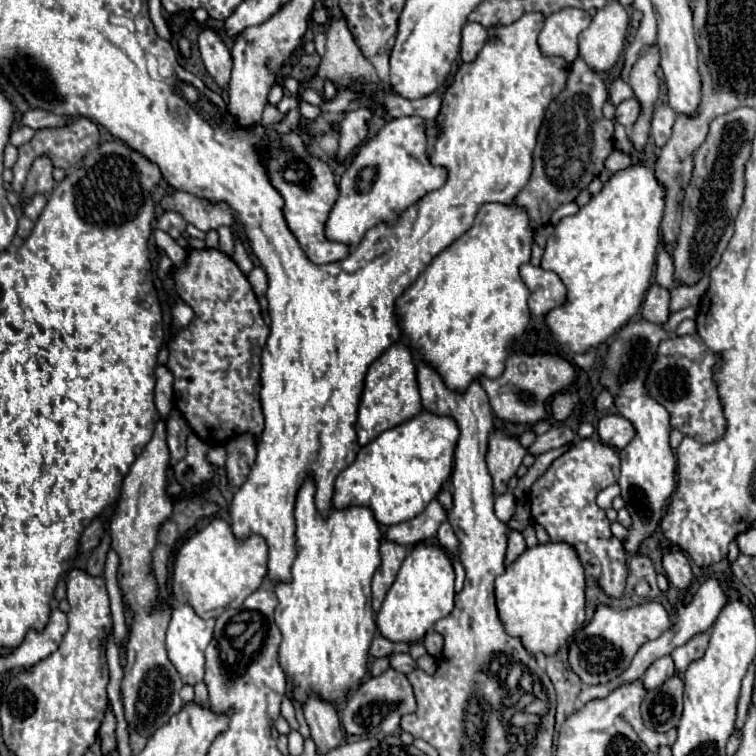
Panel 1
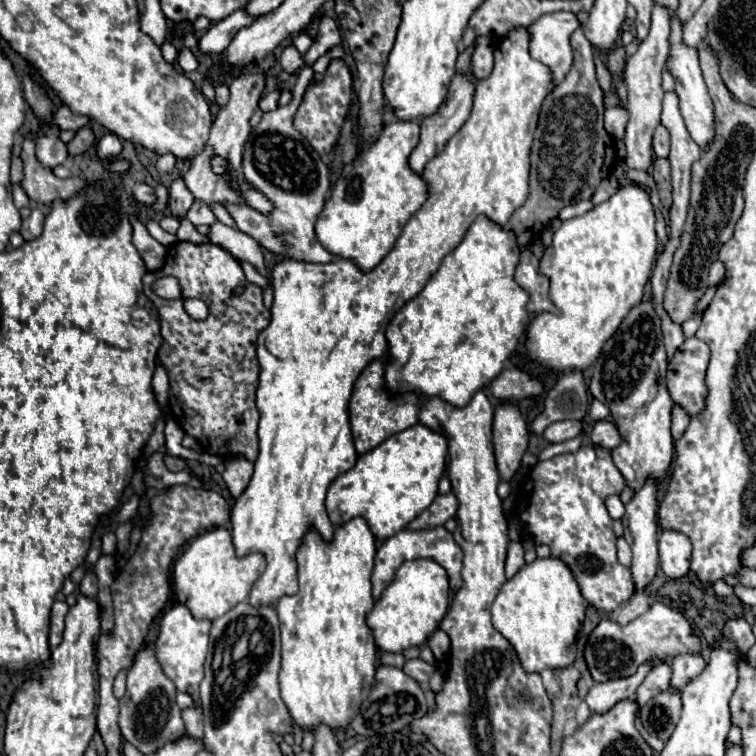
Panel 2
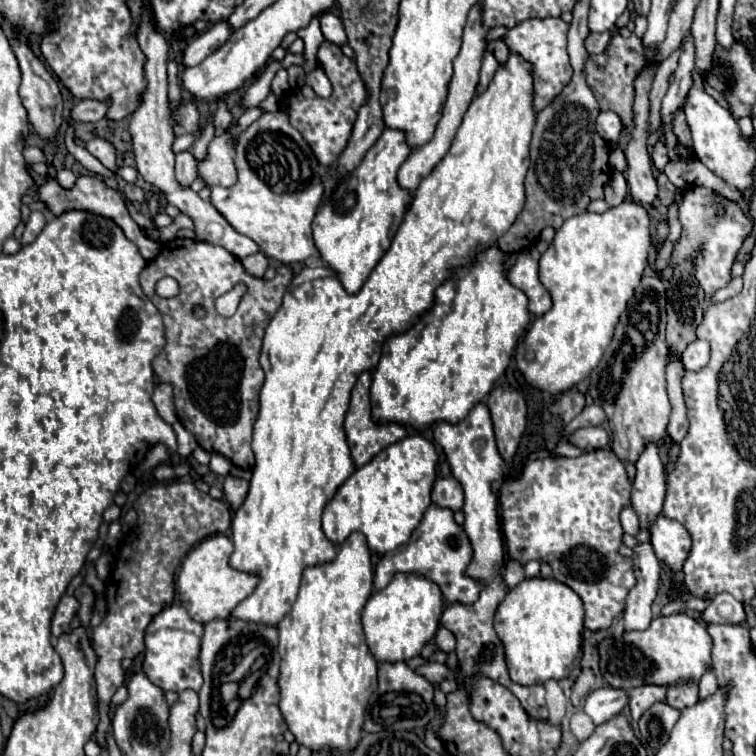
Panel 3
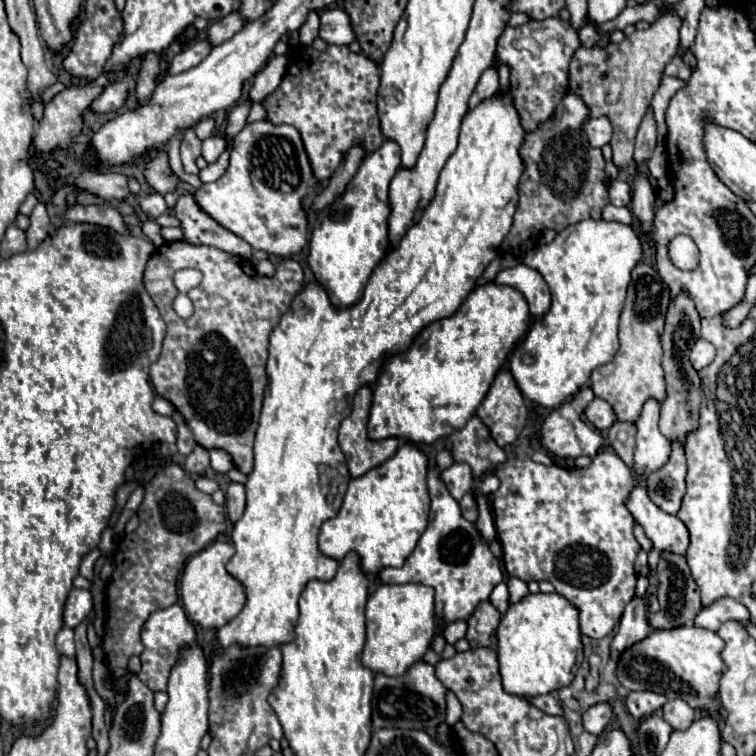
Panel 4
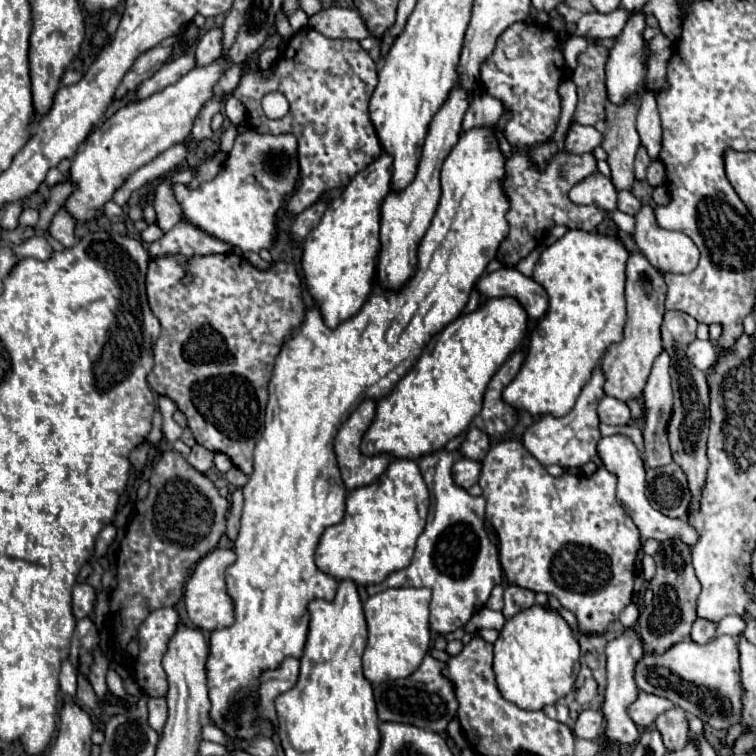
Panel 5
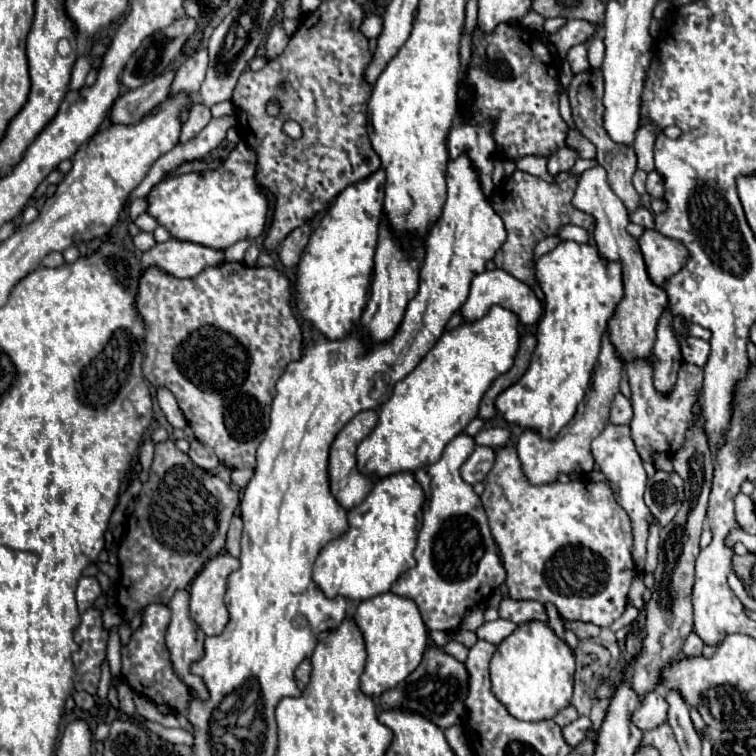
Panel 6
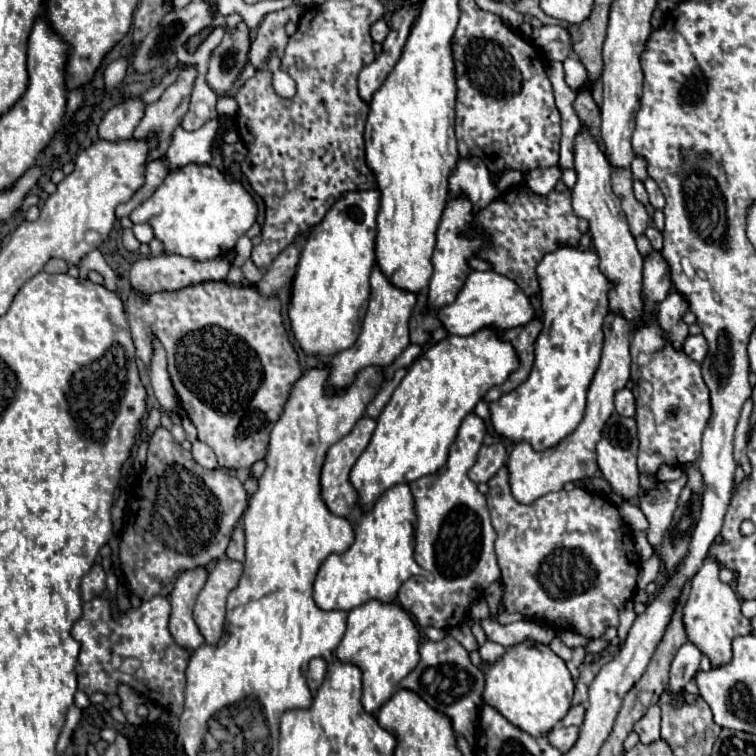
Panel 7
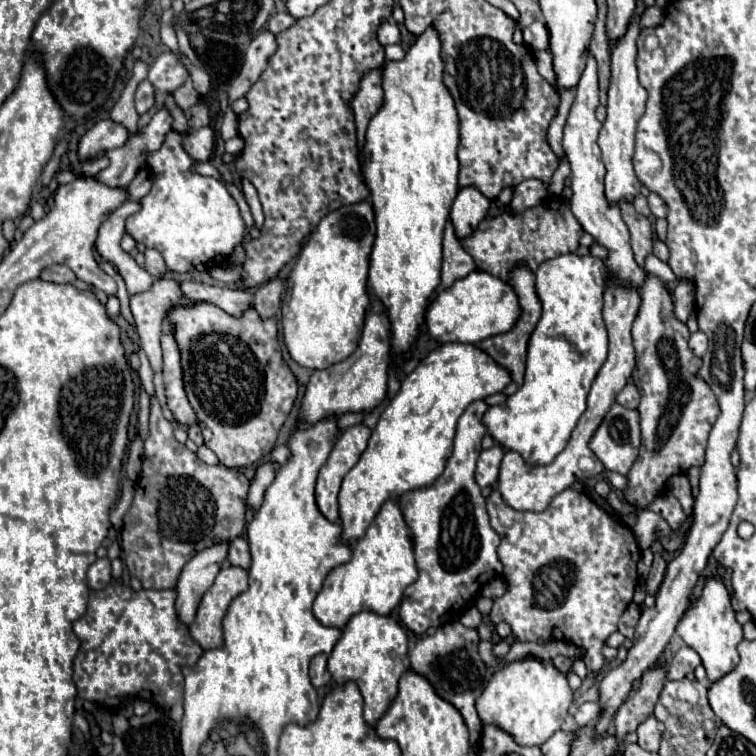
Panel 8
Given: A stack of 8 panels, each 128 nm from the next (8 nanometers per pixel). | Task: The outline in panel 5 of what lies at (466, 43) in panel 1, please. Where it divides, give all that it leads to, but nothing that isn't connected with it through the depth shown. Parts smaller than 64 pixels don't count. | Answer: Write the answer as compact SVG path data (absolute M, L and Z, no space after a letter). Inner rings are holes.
M478 90L474 94L474 100L470 102L468 112L464 116L464 122L462 122L462 132L466 130L472 130L472 128L490 128L494 130L498 126L498 120L502 116L504 108L500 104L500 100L488 96L486 92Z

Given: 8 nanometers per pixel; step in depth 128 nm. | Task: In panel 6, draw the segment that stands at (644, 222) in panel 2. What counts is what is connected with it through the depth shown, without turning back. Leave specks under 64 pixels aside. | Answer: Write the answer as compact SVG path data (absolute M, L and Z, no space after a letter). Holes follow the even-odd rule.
M566 240L536 260L536 280L544 292L544 314L536 328L538 346L526 374L496 398L496 410L508 424L536 430L550 440L572 420L586 394L602 334L624 296L622 268L604 260L594 246Z

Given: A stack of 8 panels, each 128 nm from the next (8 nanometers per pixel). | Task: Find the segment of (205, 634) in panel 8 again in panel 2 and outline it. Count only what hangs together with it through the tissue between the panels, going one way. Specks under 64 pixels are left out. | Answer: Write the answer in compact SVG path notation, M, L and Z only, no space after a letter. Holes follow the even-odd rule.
M214 528L196 536L174 564L174 592L178 602L188 606L196 620L214 620L248 598L252 584L262 576L264 568L266 560L262 554L238 558L230 532L226 528Z

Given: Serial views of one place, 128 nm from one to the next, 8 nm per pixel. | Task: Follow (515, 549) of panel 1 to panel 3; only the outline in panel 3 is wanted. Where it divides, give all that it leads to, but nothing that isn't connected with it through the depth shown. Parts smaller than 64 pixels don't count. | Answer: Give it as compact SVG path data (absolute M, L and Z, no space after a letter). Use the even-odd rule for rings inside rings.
M510 560L510 562L506 564L504 582L506 582L506 586L508 586L508 588L514 588L516 584L520 584L520 580L524 580L524 568L522 568L518 562Z

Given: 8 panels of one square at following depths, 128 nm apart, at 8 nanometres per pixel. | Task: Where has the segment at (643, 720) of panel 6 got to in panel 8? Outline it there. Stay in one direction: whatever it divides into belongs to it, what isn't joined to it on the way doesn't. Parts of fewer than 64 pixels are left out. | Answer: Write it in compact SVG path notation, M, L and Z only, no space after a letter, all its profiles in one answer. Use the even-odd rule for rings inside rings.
M650 716L646 722L642 722L636 732L638 732L638 744L640 744L644 750L648 750L648 752L658 752L662 734L660 734L660 728L658 728L658 722L656 722L654 716Z

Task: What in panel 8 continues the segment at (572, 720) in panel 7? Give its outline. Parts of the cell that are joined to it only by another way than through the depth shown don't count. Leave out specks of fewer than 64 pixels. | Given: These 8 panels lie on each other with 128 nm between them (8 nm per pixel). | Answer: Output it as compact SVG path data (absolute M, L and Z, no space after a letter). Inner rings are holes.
M586 702L578 708L576 712L576 722L578 726L592 726L596 720L600 720L600 702Z

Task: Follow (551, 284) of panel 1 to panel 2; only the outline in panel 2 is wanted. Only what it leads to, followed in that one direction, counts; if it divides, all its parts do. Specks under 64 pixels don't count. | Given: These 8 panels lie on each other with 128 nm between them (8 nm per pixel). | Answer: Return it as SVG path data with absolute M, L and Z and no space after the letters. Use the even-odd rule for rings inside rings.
M530 248L522 250L514 280L530 294L528 310L532 314L552 310L552 302L548 298L548 278L538 274L538 258L530 252Z

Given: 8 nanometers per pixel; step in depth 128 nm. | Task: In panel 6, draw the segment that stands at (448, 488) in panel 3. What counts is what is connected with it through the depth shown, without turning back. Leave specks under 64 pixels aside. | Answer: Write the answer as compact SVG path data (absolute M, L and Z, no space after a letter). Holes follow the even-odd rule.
M476 446L474 454L466 460L466 464L462 466L462 478L468 484L476 484L482 482L486 478L486 474L492 470L496 460L496 452L494 448L488 446Z

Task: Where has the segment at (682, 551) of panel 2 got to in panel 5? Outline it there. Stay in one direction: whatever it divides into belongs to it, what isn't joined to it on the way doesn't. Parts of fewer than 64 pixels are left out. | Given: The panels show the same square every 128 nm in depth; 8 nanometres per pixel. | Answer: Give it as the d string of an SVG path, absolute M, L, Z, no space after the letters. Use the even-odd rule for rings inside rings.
M614 434L614 436L604 436L598 442L598 456L604 464L604 468L608 472L612 472L618 480L618 490L616 490L616 498L620 502L620 506L626 510L626 514L634 520L634 524L640 530L640 542L646 542L648 538L654 538L658 542L668 540L668 538L680 538L682 542L686 542L688 546L694 546L698 540L698 532L680 518L668 518L664 514L660 514L658 510L654 510L648 500L646 500L646 470L644 470L644 462L640 458L638 448L634 446L634 442L624 436L624 434Z

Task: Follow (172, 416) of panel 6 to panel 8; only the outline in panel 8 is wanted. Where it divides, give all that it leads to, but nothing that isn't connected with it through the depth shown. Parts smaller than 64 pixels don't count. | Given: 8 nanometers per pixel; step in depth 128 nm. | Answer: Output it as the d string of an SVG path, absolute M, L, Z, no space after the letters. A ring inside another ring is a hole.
M174 278L156 280L150 292L142 292L130 298L130 308L138 326L140 344L148 354L152 370L162 370L160 334L162 334L164 312L180 298L182 298L182 290Z

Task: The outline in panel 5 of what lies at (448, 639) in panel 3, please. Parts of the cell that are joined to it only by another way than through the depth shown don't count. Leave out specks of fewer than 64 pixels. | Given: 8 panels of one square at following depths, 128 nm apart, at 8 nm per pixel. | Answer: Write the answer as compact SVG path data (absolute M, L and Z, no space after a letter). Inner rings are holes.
M482 608L480 612L476 612L476 616L466 624L466 632L472 632L474 628L494 628L500 630L504 626L504 616L502 612L494 612L488 608Z

